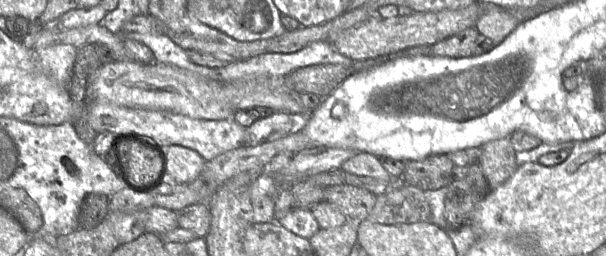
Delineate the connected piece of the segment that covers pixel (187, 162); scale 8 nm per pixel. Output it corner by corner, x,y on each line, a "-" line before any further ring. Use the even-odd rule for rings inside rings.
162,146
165,165
164,182
185,184
194,181
203,170
205,160
194,150
180,146

